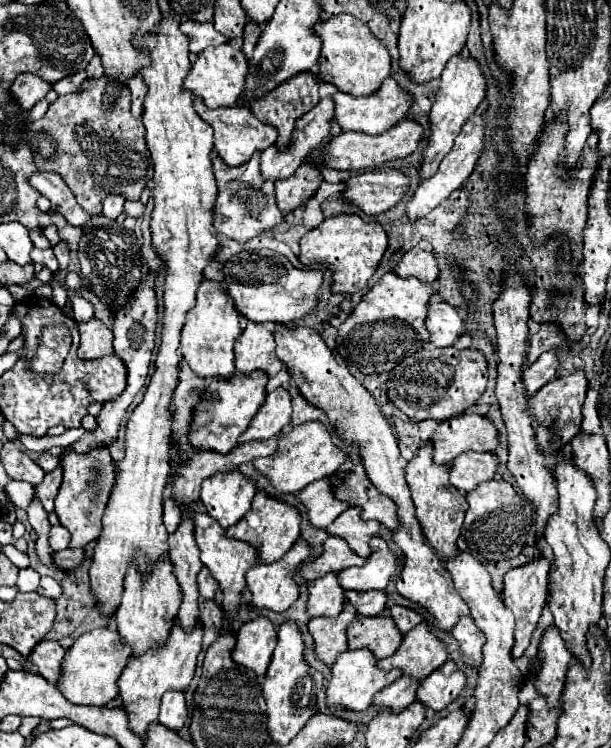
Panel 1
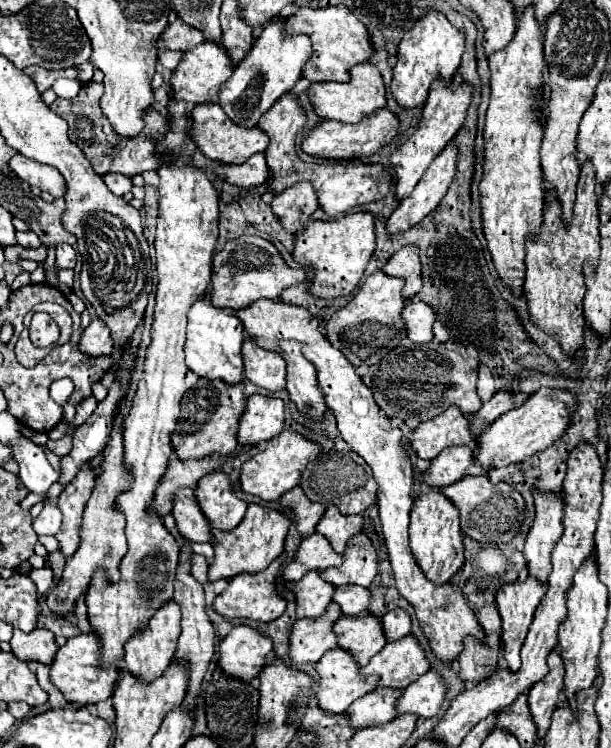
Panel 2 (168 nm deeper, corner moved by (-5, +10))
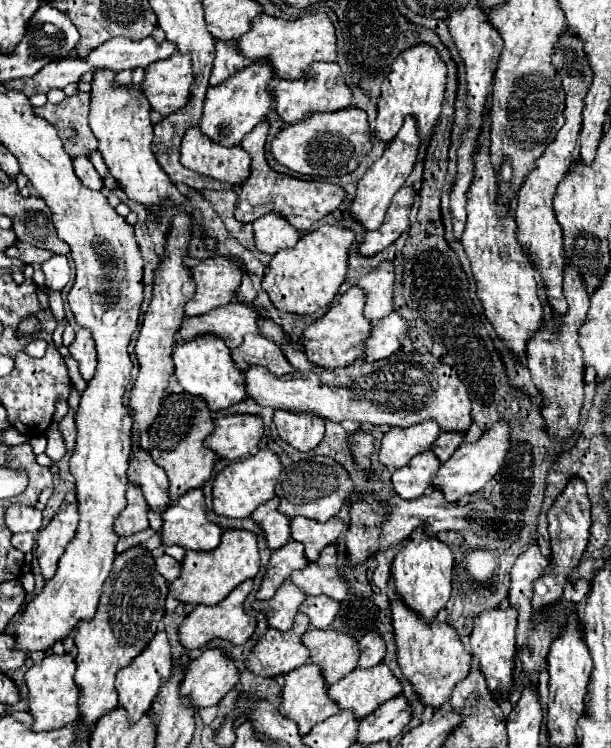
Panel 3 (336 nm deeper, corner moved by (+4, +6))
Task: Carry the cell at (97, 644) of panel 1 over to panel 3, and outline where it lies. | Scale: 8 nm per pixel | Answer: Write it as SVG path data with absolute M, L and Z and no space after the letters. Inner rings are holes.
M50 654L46 656L40 664L34 664L24 680L30 690L30 714L34 716L34 730L52 730L52 728L62 728L62 726L72 726L80 720L80 688L74 682L74 672L76 672L76 662L70 654Z

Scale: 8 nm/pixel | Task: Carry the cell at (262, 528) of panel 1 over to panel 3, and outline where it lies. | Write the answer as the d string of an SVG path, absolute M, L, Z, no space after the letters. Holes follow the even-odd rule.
M224 530L222 542L218 548L210 552L186 552L182 562L182 574L178 580L170 584L172 594L186 604L218 604L226 598L230 590L234 590L246 578L254 578L260 570L260 550L258 536L250 530Z

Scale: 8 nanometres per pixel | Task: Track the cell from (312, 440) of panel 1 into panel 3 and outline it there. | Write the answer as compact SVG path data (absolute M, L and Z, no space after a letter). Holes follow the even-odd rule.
M268 448L258 450L254 456L242 462L232 462L214 480L214 512L230 518L250 516L260 504L274 498L274 488L278 484L280 472L282 472L282 462L278 454Z

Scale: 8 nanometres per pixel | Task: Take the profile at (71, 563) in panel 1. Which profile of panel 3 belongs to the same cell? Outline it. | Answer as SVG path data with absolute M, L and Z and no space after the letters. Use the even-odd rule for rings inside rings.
M14 534L12 536L12 544L20 550L20 552L30 552L34 548L34 534Z

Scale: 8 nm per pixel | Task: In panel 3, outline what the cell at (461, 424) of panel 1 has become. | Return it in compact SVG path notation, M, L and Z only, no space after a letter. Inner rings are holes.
M426 420L410 428L390 428L384 434L382 446L378 450L378 460L388 468L402 468L418 452L430 450L440 432L442 430L438 424L434 424L434 420Z

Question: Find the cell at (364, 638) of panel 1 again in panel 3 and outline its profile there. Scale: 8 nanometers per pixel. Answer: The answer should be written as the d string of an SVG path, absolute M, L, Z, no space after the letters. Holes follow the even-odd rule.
M310 628L302 636L302 642L310 648L310 662L322 668L328 686L342 680L358 666L360 646L354 636L346 636L334 630Z

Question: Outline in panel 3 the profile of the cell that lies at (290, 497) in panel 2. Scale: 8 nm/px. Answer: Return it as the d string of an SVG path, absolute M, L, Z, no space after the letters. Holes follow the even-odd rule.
M276 498L258 506L258 510L252 512L252 518L262 526L270 550L282 548L290 540L290 518L282 516L282 512L278 512Z

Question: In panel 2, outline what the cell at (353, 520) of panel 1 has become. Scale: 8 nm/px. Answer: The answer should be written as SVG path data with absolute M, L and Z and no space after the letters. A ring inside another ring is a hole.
M327 508L321 516L315 532L323 534L335 552L343 554L345 542L349 540L349 536L359 534L361 526L363 526L363 518L359 514L357 516L343 516L343 514L339 514L337 508Z

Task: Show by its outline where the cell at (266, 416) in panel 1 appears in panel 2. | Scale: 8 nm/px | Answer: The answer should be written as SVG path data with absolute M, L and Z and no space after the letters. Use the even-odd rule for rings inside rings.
M249 396L239 418L237 442L259 444L283 432L283 402L273 396Z

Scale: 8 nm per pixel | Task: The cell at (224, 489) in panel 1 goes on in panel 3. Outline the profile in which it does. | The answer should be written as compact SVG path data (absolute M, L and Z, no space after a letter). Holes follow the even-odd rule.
M192 488L162 514L162 544L180 544L188 550L214 550L222 540L222 528L208 520L202 488Z

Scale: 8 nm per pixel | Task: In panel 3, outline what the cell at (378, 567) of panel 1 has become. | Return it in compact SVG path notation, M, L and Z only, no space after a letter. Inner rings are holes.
M336 544L326 546L320 552L320 558L316 562L310 562L304 570L296 570L290 576L292 584L298 584L300 590L304 590L310 596L326 594L334 600L346 598L346 580L342 572L336 568Z

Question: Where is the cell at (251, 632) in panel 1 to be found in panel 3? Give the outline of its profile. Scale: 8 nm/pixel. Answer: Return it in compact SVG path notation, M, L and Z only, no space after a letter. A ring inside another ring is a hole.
M208 648L190 662L180 692L190 696L194 708L218 704L240 682L236 662L222 648Z

